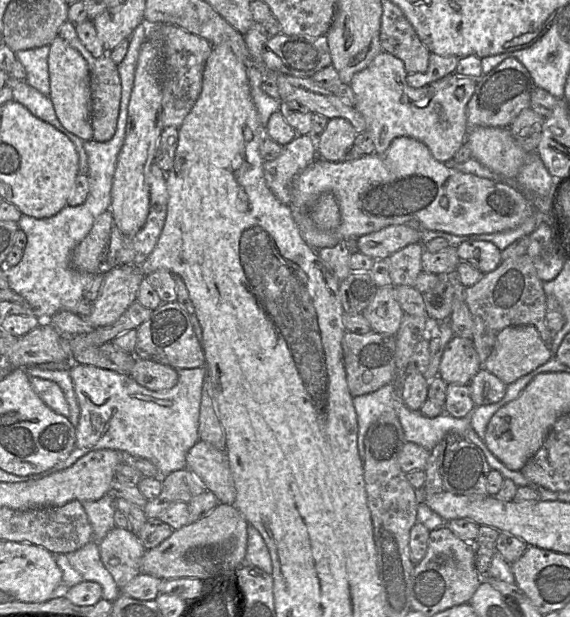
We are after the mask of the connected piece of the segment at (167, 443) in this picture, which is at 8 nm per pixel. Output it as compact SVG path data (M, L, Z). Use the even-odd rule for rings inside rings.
M81 363L70 364L70 375L73 381L75 394L80 409L79 422L76 427L75 452L81 449L82 451L84 451L84 454L86 455L91 451L100 449L124 451L132 455L145 458L150 462L152 462L158 468L160 478L162 476L167 476L174 471L185 469L187 467L186 455L188 451L199 441L198 427L199 427L200 404L201 404L202 388L205 381L205 377L207 375L207 368L206 365L203 365L193 369L176 369L176 370L178 374L178 382L173 388L169 390L152 391L139 385L134 379L132 379L129 375L126 374L121 374L109 369L102 369L93 365L86 365Z

